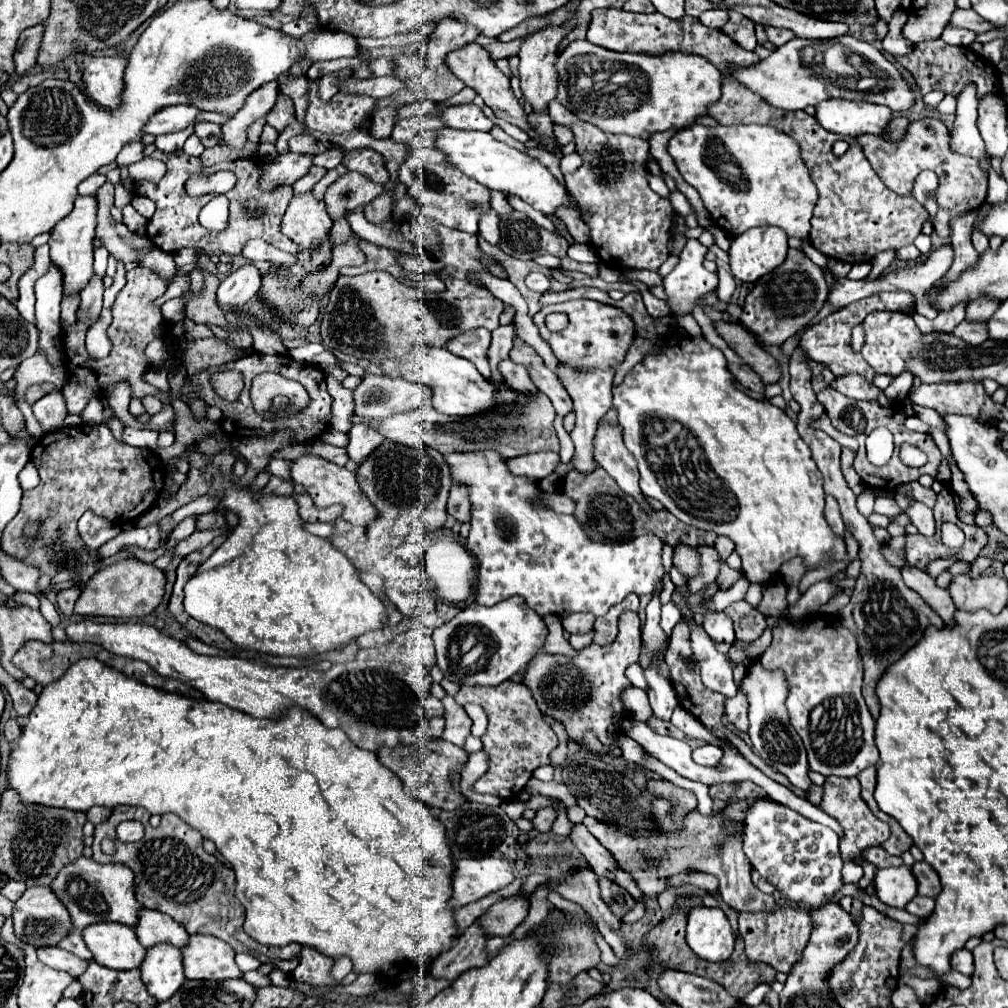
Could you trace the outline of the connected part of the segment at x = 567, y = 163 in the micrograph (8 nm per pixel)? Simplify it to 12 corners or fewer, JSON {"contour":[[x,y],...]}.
{"contour":[[564,155],[562,173],[572,173],[582,165],[582,155]]}

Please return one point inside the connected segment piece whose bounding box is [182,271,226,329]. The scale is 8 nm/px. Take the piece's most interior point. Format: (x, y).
(202, 309)

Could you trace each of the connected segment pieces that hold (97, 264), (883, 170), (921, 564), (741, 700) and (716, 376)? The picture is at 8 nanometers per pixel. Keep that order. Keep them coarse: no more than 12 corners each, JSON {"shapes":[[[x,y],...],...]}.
{"shapes":[[[104,246],[94,252],[94,273],[105,276],[109,252]],[[936,117],[910,123],[902,141],[858,137],[884,185],[910,195],[920,171],[938,175],[934,229],[986,201],[986,173],[950,151]],[[938,533],[930,539],[906,535],[908,565],[926,569],[930,561],[956,555]],[[740,691],[726,699],[724,713],[742,733],[748,727],[748,703]],[[704,337],[612,389],[640,489],[764,583],[848,559],[794,421]]]}

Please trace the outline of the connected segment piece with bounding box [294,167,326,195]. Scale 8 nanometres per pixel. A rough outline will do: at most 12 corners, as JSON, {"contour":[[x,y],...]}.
{"contour":[[320,167],[294,183],[294,195],[308,191],[326,175]]}

